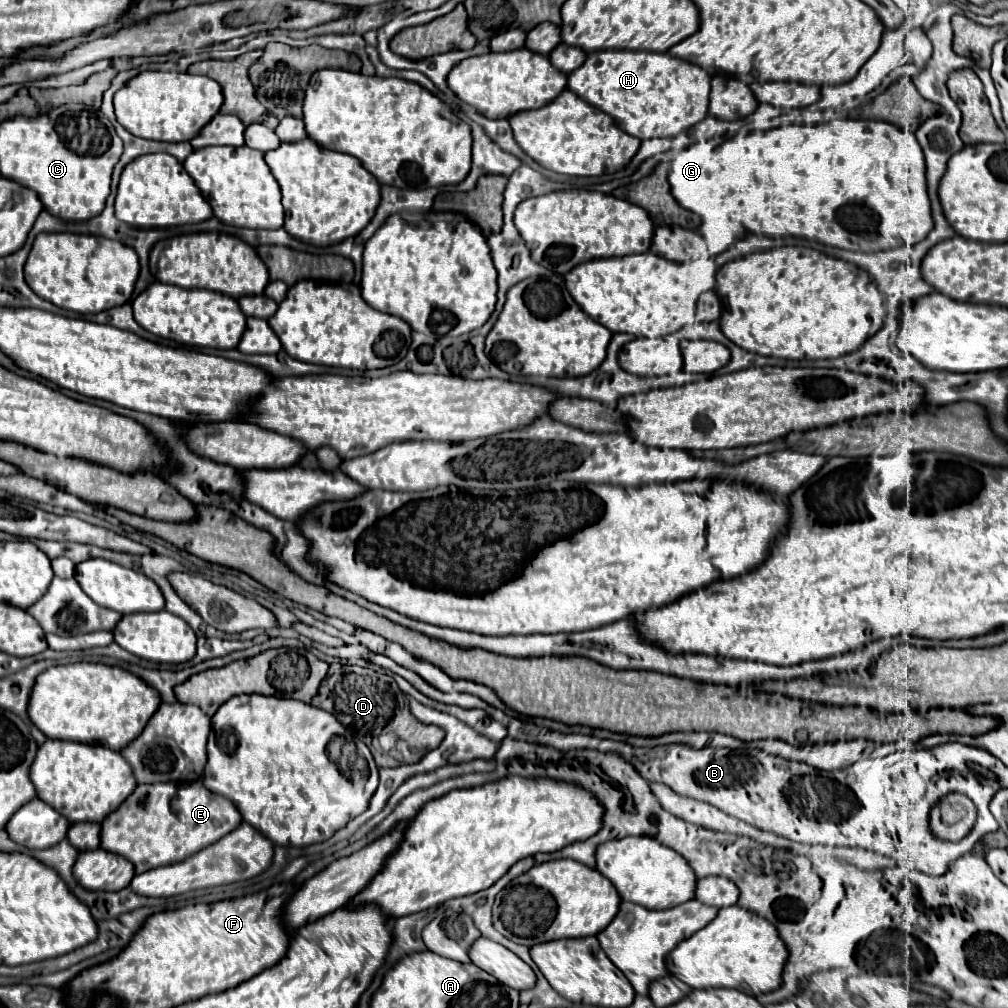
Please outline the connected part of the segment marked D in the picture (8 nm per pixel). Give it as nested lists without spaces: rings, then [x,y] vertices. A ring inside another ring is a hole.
[[[332,663],[326,679],[320,683],[318,695],[310,701],[310,705],[330,711],[346,729],[354,731],[354,735],[358,735],[370,747],[370,753],[380,769],[414,763],[424,753],[438,747],[444,739],[444,731],[440,727],[422,725],[410,715],[408,699],[390,675],[376,673],[372,669]],[[408,735],[412,737],[408,739]],[[414,735],[428,735],[426,745],[414,739]]]

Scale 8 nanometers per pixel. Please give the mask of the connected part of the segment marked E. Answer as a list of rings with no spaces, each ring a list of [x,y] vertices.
[[[200,781],[138,785],[130,799],[102,821],[100,847],[126,857],[136,873],[188,859],[216,843],[240,825],[242,817],[234,803],[208,791]]]

